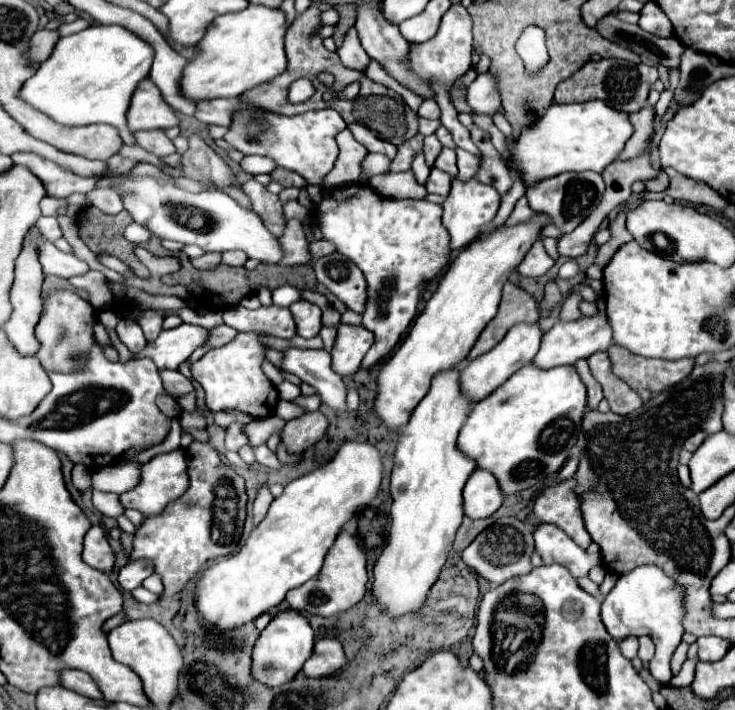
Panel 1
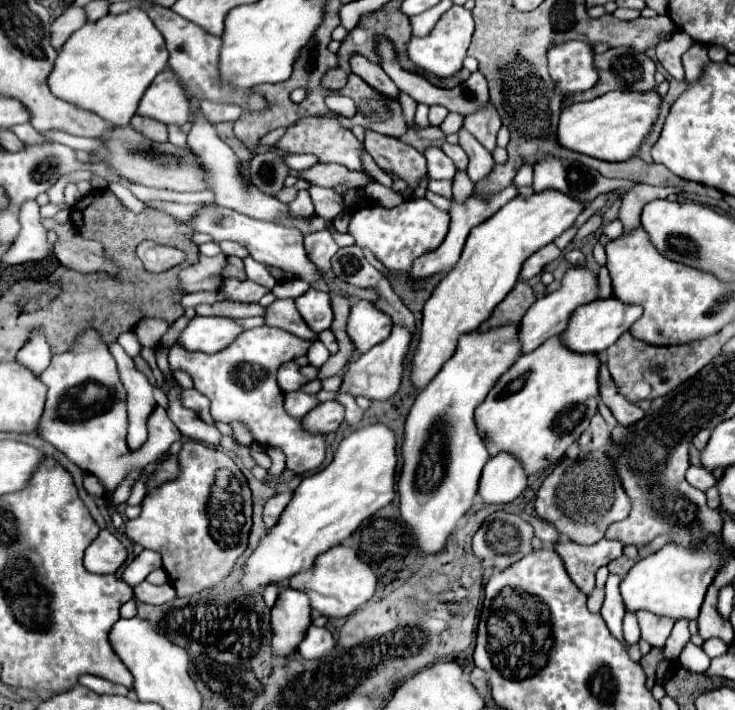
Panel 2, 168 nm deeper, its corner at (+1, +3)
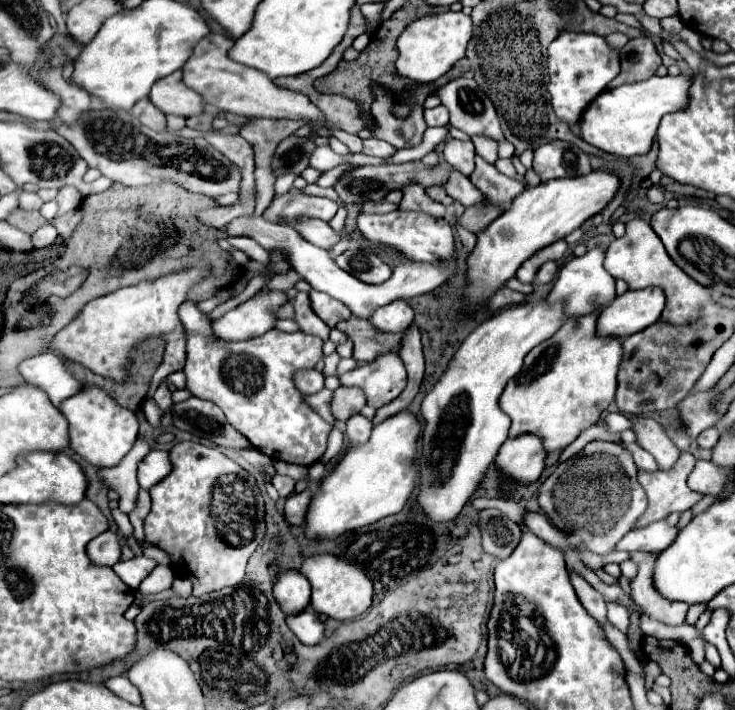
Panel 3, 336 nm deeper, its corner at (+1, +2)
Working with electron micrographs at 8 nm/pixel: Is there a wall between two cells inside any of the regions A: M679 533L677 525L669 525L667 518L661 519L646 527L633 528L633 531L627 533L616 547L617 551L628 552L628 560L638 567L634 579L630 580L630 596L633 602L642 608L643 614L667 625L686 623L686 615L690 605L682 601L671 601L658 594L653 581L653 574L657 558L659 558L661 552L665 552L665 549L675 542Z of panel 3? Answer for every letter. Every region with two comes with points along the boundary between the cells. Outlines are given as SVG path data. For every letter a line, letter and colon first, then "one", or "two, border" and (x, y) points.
A: two, border (628, 552), (631, 550), (644, 550), (660, 553)

